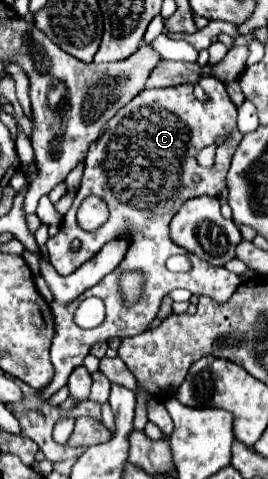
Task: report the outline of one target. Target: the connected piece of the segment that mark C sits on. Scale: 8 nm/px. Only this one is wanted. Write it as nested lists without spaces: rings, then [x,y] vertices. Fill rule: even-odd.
[[[202,76],[198,78],[198,84],[206,90],[210,100],[206,104],[198,102],[194,96],[194,84],[180,84],[180,86],[168,86],[168,88],[154,88],[154,90],[142,90],[132,102],[128,102],[124,108],[118,110],[114,118],[106,122],[106,128],[102,128],[100,138],[90,146],[88,156],[86,156],[86,168],[82,176],[80,190],[74,198],[72,208],[66,212],[64,222],[60,224],[60,232],[46,242],[48,248],[48,258],[50,264],[56,268],[60,276],[68,276],[74,270],[78,270],[86,260],[96,256],[106,242],[116,240],[118,236],[128,238],[128,250],[122,258],[122,262],[106,274],[96,286],[88,288],[82,292],[76,300],[70,304],[58,304],[52,300],[52,316],[54,316],[54,338],[52,338],[52,364],[54,364],[54,378],[48,384],[48,388],[42,388],[38,394],[42,398],[52,396],[58,392],[62,386],[66,386],[70,372],[82,364],[86,354],[90,352],[90,346],[100,340],[108,338],[126,338],[126,336],[136,336],[144,332],[150,322],[156,318],[156,312],[160,308],[162,298],[172,292],[174,288],[186,288],[192,294],[206,294],[218,302],[226,302],[234,290],[240,286],[240,276],[228,272],[226,268],[216,268],[198,256],[190,256],[192,270],[188,274],[174,274],[166,268],[166,260],[172,254],[186,254],[184,248],[174,244],[170,240],[168,224],[172,216],[180,210],[180,206],[194,198],[194,196],[218,196],[226,188],[226,172],[230,166],[232,157],[236,151],[242,134],[236,128],[236,106],[232,104],[226,84],[222,80],[216,80],[214,76]],[[221,134],[230,134],[230,137],[223,144],[216,147],[216,162],[212,168],[202,168],[196,162],[196,154],[204,148],[216,142],[216,138]],[[154,170],[164,170],[164,180],[156,184],[156,188],[150,186],[154,182],[152,172]],[[178,174],[180,182],[168,184],[168,176]],[[194,176],[200,176],[200,182],[194,182]],[[86,196],[96,196],[104,198],[104,202],[110,208],[110,218],[96,230],[86,232],[78,226],[76,222],[76,210],[80,202]],[[80,240],[82,248],[78,252],[70,250],[70,242]],[[126,270],[142,270],[146,274],[146,288],[142,300],[126,308],[120,300],[120,290],[118,290],[118,276]],[[96,288],[96,296],[104,300],[106,304],[106,320],[102,326],[84,330],[76,326],[74,322],[74,310],[78,304],[90,296],[90,292]]]

